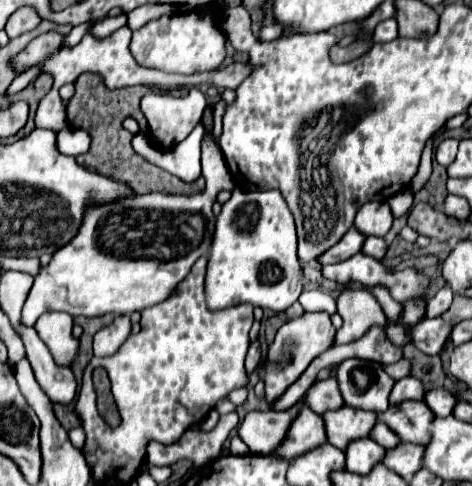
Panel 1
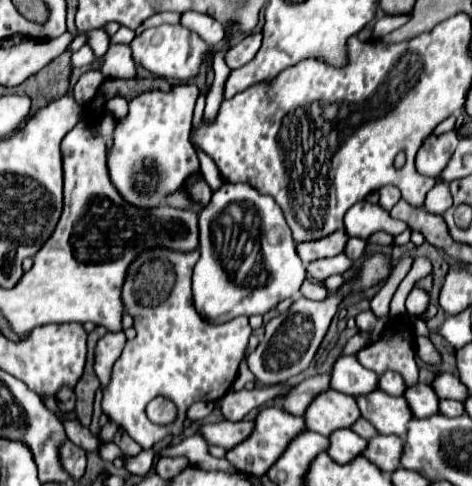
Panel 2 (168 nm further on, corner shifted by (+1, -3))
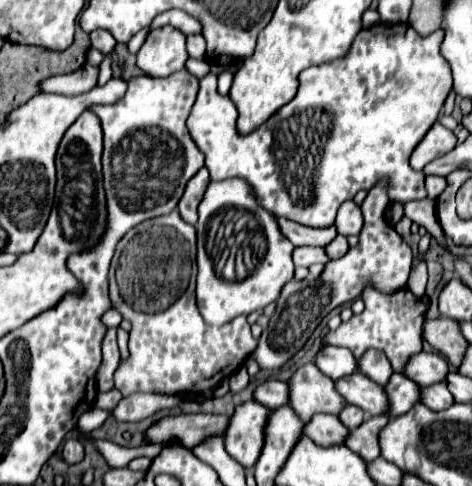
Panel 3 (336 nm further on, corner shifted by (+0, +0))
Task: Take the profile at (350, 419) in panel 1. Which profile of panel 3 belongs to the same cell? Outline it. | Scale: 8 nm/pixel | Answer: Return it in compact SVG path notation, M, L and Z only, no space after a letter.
M311 362L301 366L289 380L289 400L303 422L309 422L315 414L337 416L345 408L343 396L335 390L335 382Z

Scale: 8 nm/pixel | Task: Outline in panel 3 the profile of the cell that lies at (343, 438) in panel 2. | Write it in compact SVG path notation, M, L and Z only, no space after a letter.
M321 414L313 416L313 420L305 424L305 434L319 446L343 446L349 436L349 428L341 424L337 416Z

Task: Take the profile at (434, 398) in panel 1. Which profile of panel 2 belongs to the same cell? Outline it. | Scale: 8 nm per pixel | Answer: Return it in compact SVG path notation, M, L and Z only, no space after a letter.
M426 383L406 387L404 399L412 411L412 417L420 419L426 415L434 415L438 411L438 397L436 397L434 389Z

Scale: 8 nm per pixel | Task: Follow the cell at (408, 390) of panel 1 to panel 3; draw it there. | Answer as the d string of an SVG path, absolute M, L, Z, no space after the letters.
M377 350L365 352L365 356L359 360L359 370L365 376L369 376L373 382L377 382L379 386L385 386L393 374L393 368L391 368L387 356Z

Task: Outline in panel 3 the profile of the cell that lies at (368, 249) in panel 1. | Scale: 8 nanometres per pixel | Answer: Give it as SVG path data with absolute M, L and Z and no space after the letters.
M337 236L337 238L333 240L333 244L325 246L325 250L329 252L331 258L341 258L341 256L347 254L347 250L349 250L349 242L347 242L345 236Z

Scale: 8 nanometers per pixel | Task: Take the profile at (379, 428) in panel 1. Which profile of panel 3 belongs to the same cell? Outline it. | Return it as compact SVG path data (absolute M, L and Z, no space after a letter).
M347 404L347 406L341 410L339 420L341 420L347 428L357 428L357 426L361 426L361 424L365 422L365 412L361 412L361 408L357 408L357 406Z

